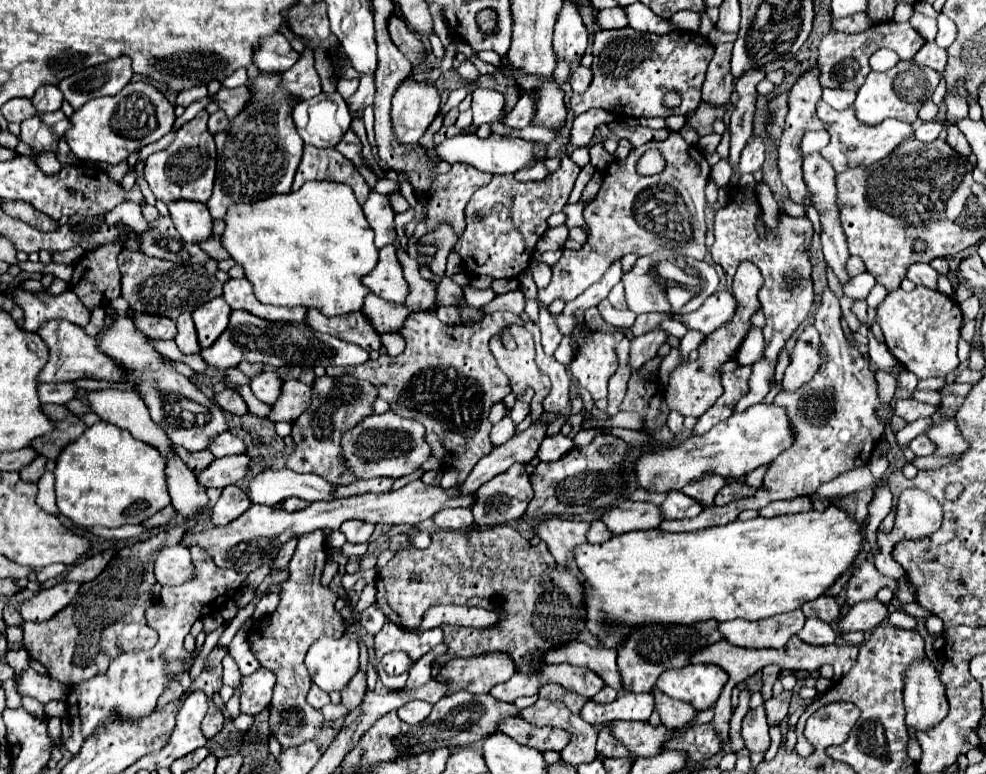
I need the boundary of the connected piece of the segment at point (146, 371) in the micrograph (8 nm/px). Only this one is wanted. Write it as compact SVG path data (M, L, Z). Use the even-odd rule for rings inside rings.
M118 297L116 301L112 301L110 307L118 311L118 319L102 337L100 349L106 355L116 357L116 361L120 361L130 371L126 381L140 387L140 391L144 395L144 403L150 409L152 419L164 429L164 433L168 435L172 445L176 445L176 447L180 445L188 451L208 449L208 441L212 441L212 437L218 437L220 433L228 431L224 411L212 399L208 399L194 383L190 383L188 377L176 373L172 367L168 367L160 361L160 353L156 353L156 349L152 349L146 343L146 335L136 331L132 319L128 317L130 307L124 301L124 297ZM200 407L204 407L208 411L208 415L200 415L202 413Z

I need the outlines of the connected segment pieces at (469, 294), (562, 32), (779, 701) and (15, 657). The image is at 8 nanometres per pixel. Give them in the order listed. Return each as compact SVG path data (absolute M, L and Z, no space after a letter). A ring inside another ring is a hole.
M471 283L464 285L462 287L462 291L467 304L476 309L480 309L483 305L489 303L495 297L495 292L491 288L478 290L474 288Z
M566 1L554 27L554 49L558 63L566 61L570 67L576 67L586 51L586 45L588 31L582 23L582 17L576 7Z
M784 691L780 697L772 697L764 703L770 727L780 725L784 721L784 717L788 715L788 703L790 703L790 691Z
M26 649L9 651L6 656L7 663L14 669L15 676L20 675L29 667L30 656Z

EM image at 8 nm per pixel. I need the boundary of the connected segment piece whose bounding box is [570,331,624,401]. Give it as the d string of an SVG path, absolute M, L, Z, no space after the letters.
M594 333L592 341L576 353L570 369L584 389L590 391L592 401L606 399L608 379L618 365L616 345L624 339L624 333Z

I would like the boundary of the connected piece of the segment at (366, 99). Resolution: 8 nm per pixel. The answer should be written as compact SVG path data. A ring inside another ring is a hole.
M362 75L358 91L350 99L346 99L346 103L350 111L362 111L368 105L372 105L372 99L374 99L374 75Z

